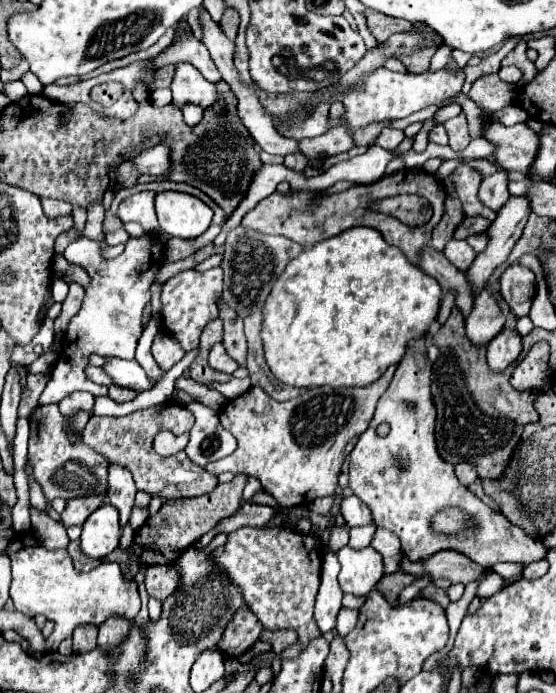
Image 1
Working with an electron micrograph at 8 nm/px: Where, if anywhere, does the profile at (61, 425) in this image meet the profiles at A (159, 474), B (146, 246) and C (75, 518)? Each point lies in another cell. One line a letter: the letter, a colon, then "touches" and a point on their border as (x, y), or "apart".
A: touches (91, 446)
B: touches (49, 403)
C: touches (86, 496)

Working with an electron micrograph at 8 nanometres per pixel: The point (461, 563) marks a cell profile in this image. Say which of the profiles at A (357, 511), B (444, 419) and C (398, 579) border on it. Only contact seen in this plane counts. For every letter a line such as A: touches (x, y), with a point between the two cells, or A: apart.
A: apart
B: apart
C: touches (407, 572)

